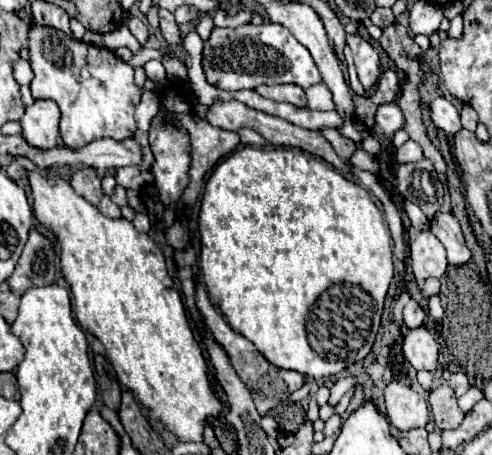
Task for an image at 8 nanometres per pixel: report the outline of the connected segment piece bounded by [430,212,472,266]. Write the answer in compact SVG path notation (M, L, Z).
M436 212L436 216L430 220L430 230L446 248L450 266L462 266L470 260L472 254L464 242L464 234L462 234L460 224L454 218L454 214Z

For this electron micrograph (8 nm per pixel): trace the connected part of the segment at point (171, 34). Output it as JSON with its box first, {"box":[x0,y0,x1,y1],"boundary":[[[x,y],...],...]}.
{"box":[158,12,182,46],"boundary":[[[162,12],[162,14],[158,14],[158,16],[160,16],[162,36],[166,38],[166,42],[168,42],[170,46],[178,46],[180,40],[182,40],[182,36],[180,36],[180,30],[178,30],[178,26],[176,26],[176,22],[174,22],[174,16],[172,16],[170,12]]]}

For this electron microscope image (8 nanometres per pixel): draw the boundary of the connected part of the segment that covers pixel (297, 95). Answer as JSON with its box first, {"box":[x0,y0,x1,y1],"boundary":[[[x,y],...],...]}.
{"box":[256,84,306,108],"boundary":[[[280,84],[280,86],[260,86],[256,92],[274,102],[288,102],[296,108],[306,108],[306,94],[296,84]]]}

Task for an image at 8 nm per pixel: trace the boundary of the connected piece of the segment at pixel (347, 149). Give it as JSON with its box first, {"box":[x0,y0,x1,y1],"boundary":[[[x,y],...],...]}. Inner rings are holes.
{"box":[320,128,360,160],"boundary":[[[328,128],[328,130],[320,130],[320,134],[336,148],[336,154],[338,154],[338,156],[344,156],[346,160],[350,160],[352,154],[360,148],[354,140],[342,136],[338,130],[330,130],[330,128]]]}

